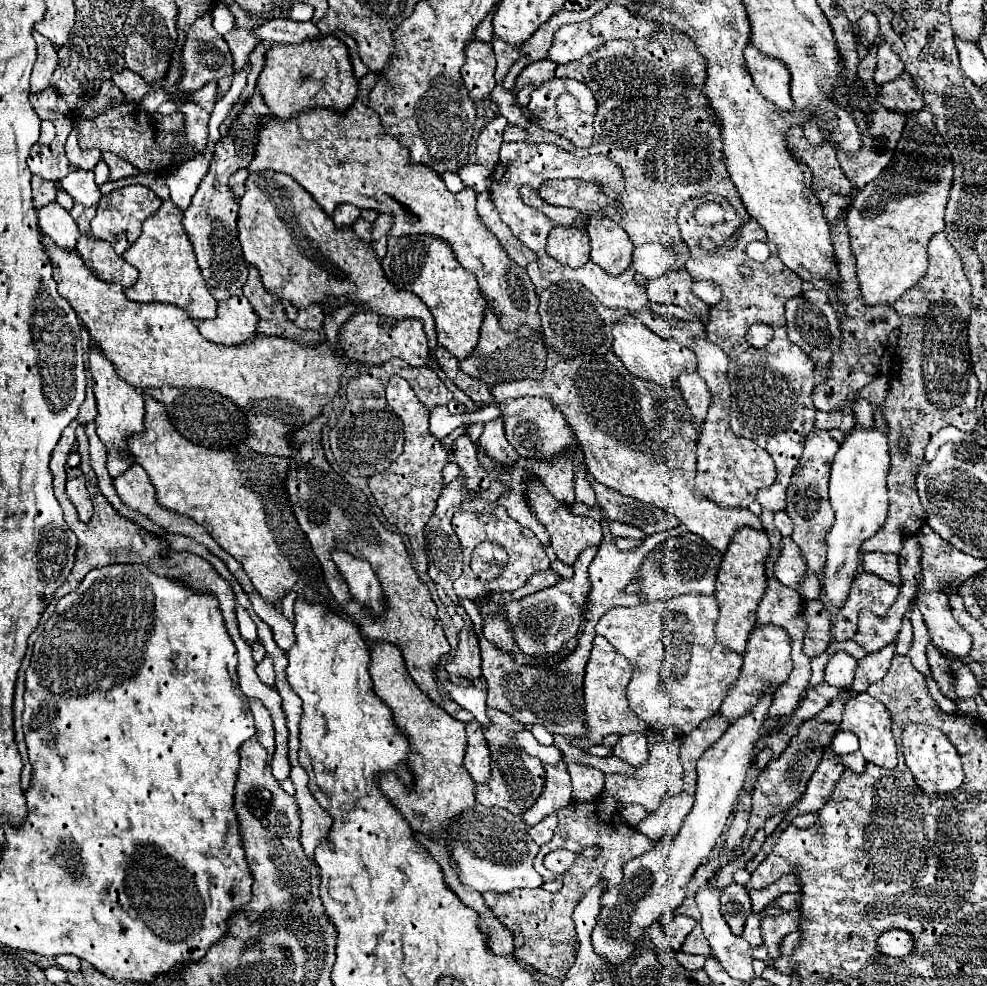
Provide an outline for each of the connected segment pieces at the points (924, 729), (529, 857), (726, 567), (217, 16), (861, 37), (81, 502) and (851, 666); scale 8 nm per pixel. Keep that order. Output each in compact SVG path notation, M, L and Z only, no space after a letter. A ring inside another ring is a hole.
M910 725L902 733L902 753L918 787L926 793L948 793L962 785L964 773L956 747L938 729L930 725Z
M476 803L476 807L462 811L462 815L456 815L456 819L446 827L446 833L454 871L464 885L480 893L506 893L512 889L542 886L543 878L532 867L532 861L538 855L540 847L532 841L532 837L528 835L528 827L518 815L512 815L502 807L488 809Z
M742 527L732 535L732 541L722 557L722 563L718 567L716 575L716 599L718 599L718 619L716 619L716 639L724 643L726 647L732 647L736 653L744 653L746 641L750 631L756 623L756 607L760 601L760 595L764 595L766 589L766 575L764 575L764 559L768 557L768 537L764 531L756 531L752 527Z
M218 1L209 13L213 18L212 25L220 35L226 35L228 31L234 29L234 17L222 1Z
M866 13L858 25L856 25L856 31L858 31L858 43L862 47L870 47L874 37L878 35L878 23L876 23L876 15L872 13Z
M76 451L70 453L70 457L68 457L66 473L68 473L68 481L66 481L68 497L74 503L80 521L88 523L94 511L92 511L92 501L90 501L88 491L86 491L86 477L84 477L84 473L80 469L80 455Z
M836 651L828 659L828 665L824 669L824 681L828 685L842 689L852 683L854 671L856 671L856 659L852 655L848 655L846 651Z

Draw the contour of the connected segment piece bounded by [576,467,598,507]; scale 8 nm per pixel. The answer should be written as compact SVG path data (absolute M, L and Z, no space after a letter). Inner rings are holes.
M576 469L576 501L578 503L586 503L588 507L598 507L596 505L596 497L594 497L594 491L590 487L590 483L584 479L584 469Z

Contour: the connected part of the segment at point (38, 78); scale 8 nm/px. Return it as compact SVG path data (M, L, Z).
M32 33L36 45L38 45L38 59L34 63L34 69L32 69L32 77L30 77L30 91L32 93L38 93L38 91L44 91L50 81L52 81L52 73L58 65L58 57L56 57L56 49L52 43L48 43L48 39L44 39L44 35L40 33Z

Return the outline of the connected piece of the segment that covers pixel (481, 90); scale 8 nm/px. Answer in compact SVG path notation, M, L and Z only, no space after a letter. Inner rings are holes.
M472 39L466 47L466 63L460 69L460 75L474 101L480 101L492 93L496 85L494 69L496 59L492 53L492 45L480 39Z

